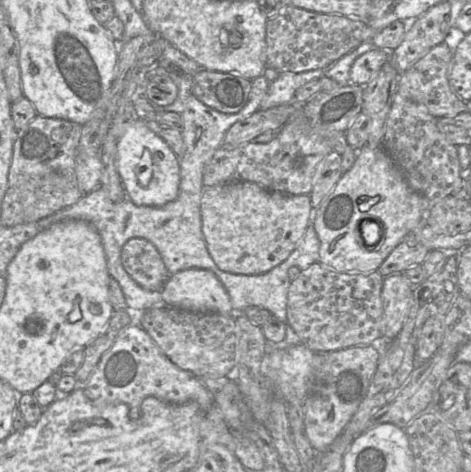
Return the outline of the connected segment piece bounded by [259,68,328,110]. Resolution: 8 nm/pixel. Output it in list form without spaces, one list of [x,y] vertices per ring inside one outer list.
[[[328,68],[316,69],[312,73],[281,72],[277,79],[269,82],[267,92],[260,103],[259,110],[267,110],[293,102],[296,90],[304,84],[325,77]]]

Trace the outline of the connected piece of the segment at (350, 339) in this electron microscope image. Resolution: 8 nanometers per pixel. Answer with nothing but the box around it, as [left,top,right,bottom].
[287,263,384,352]

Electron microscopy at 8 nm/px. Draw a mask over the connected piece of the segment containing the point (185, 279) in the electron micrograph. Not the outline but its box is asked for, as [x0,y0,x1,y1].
[160,268,232,315]

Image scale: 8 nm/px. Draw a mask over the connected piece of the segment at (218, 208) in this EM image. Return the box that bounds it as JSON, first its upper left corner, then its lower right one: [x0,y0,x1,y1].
[200,181,314,275]

